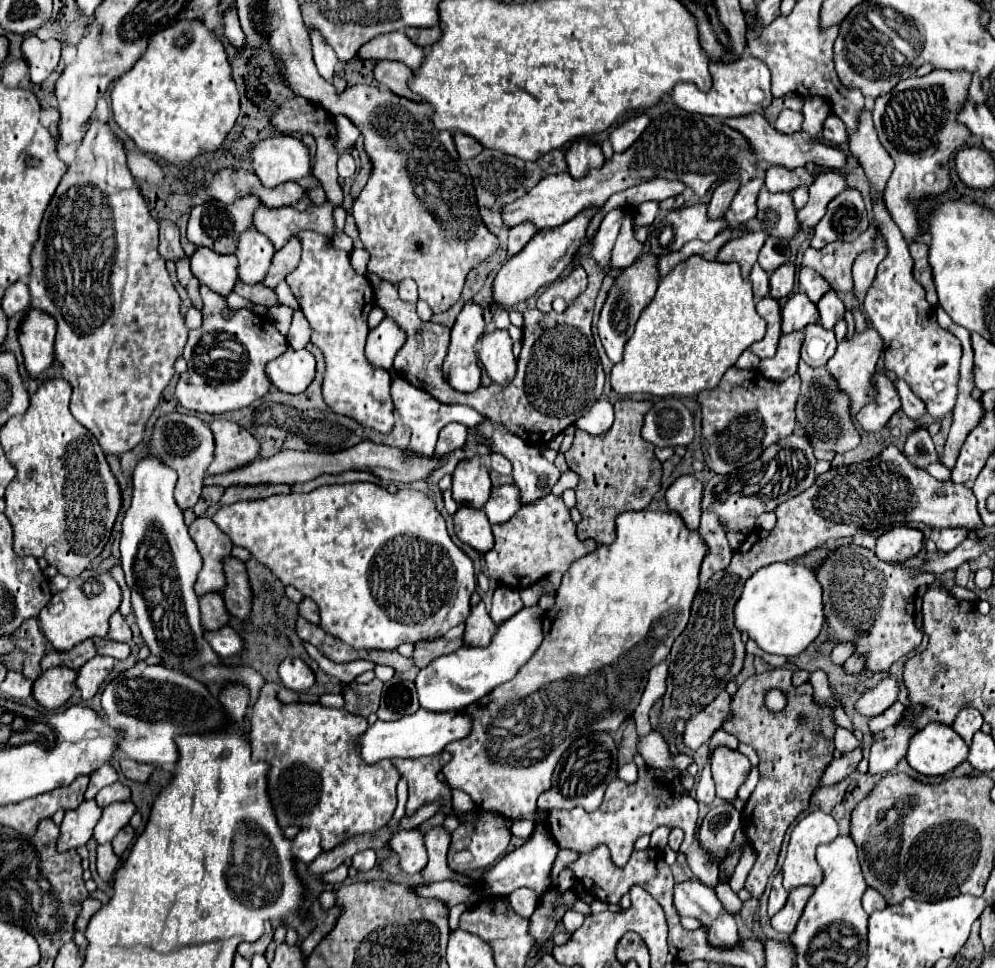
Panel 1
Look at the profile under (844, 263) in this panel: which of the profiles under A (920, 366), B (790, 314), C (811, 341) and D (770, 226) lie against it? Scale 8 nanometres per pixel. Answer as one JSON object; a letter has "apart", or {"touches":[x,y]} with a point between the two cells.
{"A":{"touches":[876,228]},"B":"apart","C":"apart","D":"apart"}

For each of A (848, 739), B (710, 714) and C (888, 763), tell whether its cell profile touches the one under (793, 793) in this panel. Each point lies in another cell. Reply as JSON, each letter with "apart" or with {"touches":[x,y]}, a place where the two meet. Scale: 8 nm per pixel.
{"A":{"touches":[833,737]},"B":{"touches":[728,712]},"C":"apart"}

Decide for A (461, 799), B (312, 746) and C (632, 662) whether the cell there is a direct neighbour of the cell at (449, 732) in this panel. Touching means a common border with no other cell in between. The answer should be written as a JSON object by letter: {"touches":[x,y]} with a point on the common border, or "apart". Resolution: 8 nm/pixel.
{"A":"apart","B":{"touches":[361,757]},"C":{"touches":[465,735]}}

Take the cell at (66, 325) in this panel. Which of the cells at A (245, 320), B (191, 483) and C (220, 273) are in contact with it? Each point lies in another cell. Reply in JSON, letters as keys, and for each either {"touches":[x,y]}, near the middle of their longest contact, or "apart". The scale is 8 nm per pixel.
{"A":{"touches":[185,343]},"B":{"touches":[133,447]},"C":"apart"}

